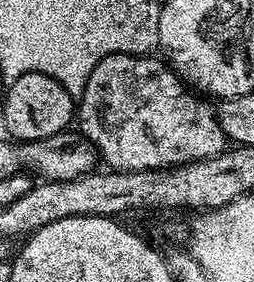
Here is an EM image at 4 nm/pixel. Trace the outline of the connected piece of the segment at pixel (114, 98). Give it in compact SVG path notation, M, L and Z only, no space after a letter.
M109 54L104 56L104 60L100 60L100 64L96 64L96 68L92 68L92 76L88 76L88 84L84 88L82 97L76 102L76 126L79 126L81 137L85 138L91 146L94 147L97 157L107 162L109 169L114 172L124 170L169 170L176 166L183 166L186 162L195 162L201 158L211 158L217 154L221 154L227 149L228 139L226 133L220 128L218 123L218 115L209 101L203 100L193 89L187 87L186 83L170 69L165 61L157 62L154 56L139 56L136 54Z

